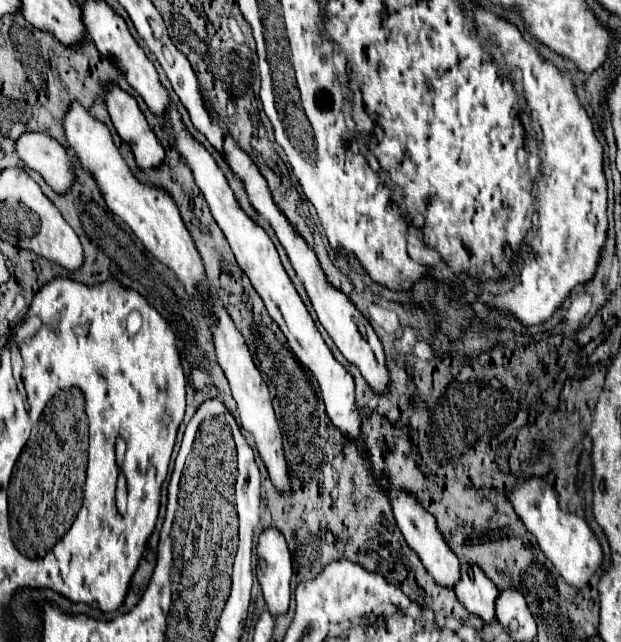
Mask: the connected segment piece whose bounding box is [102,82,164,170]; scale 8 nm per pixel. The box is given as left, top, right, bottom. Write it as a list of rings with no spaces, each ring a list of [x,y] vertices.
[[[112,82],[104,86],[102,98],[116,132],[124,142],[130,144],[138,166],[144,170],[158,166],[164,160],[164,148],[158,144],[154,132],[150,130],[136,98]]]

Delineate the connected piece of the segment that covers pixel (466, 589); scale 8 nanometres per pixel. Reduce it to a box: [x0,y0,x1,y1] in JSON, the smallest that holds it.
[454,564,500,624]

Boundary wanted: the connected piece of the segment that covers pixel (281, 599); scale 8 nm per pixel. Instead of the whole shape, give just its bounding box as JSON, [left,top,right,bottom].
[258,530,292,616]

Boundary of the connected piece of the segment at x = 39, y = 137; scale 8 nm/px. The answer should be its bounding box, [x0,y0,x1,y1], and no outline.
[16,132,72,194]

